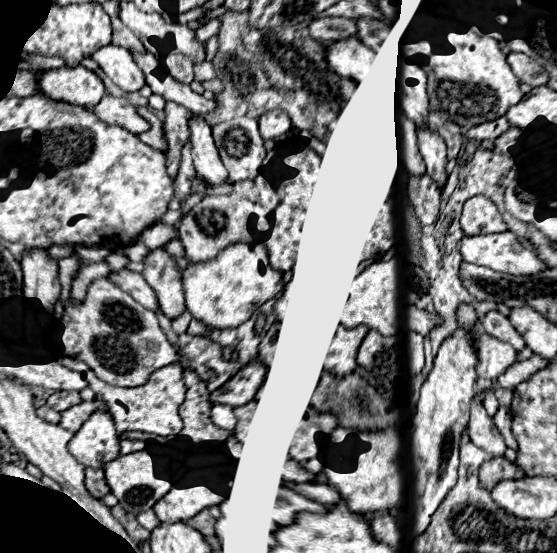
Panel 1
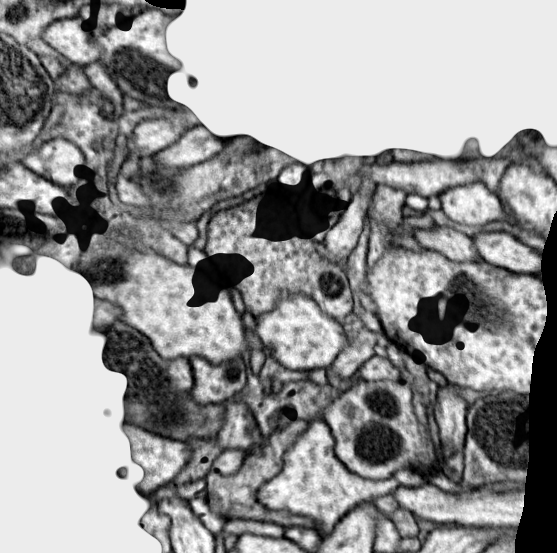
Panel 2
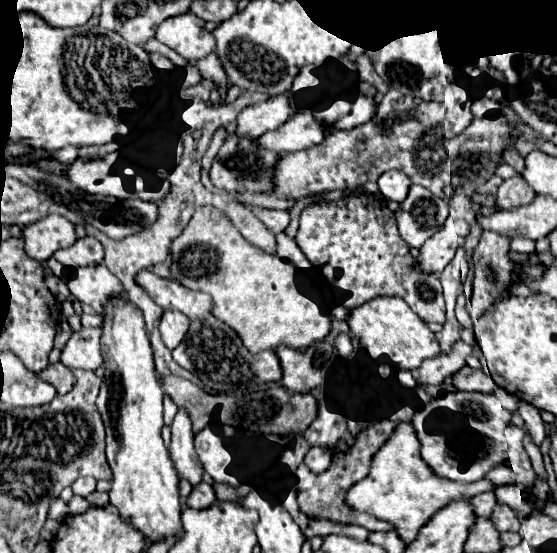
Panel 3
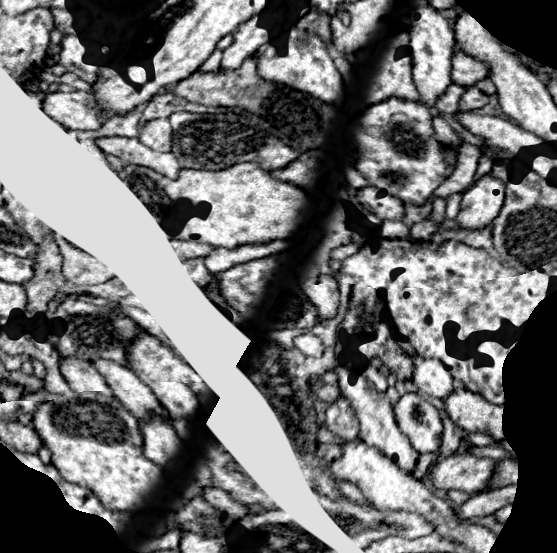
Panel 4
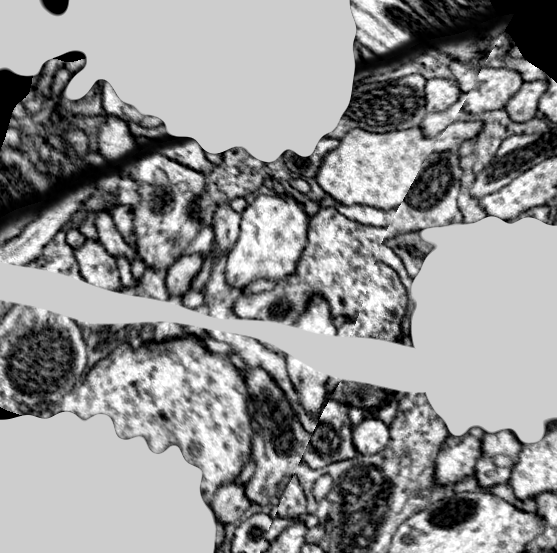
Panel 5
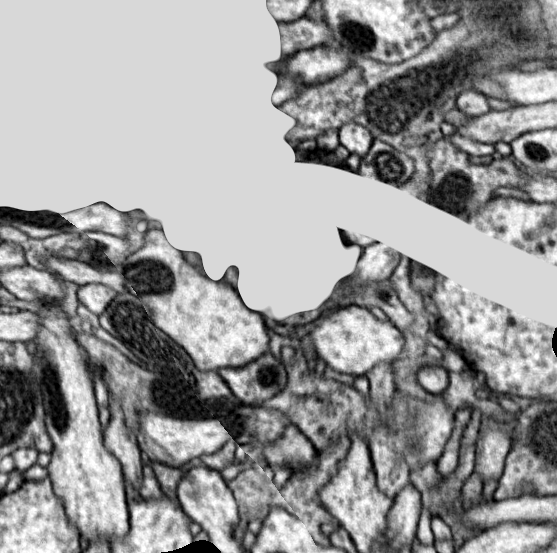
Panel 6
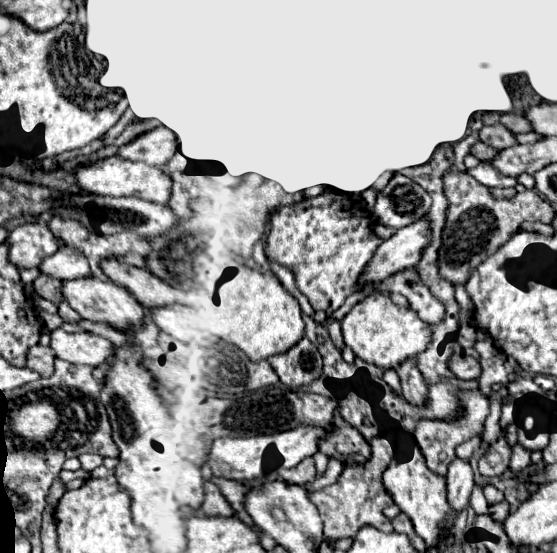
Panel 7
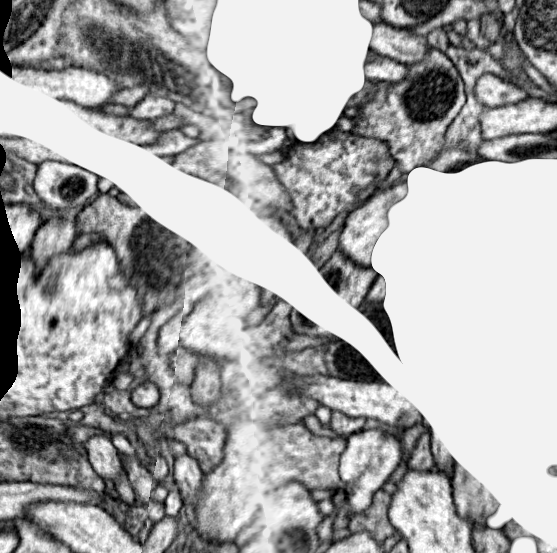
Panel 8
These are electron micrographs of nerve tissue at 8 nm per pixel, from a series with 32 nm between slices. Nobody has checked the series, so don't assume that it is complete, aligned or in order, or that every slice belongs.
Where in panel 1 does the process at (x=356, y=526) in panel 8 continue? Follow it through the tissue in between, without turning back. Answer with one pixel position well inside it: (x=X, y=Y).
(x=202, y=523)

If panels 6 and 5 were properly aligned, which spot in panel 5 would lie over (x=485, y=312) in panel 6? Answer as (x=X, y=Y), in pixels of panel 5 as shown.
(x=184, y=401)

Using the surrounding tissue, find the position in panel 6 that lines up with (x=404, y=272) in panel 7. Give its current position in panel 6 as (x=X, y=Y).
(x=378, y=287)

